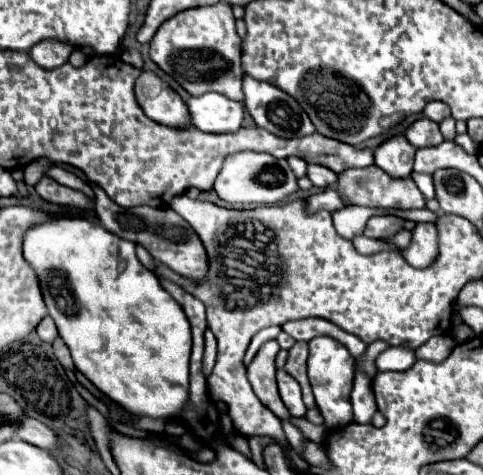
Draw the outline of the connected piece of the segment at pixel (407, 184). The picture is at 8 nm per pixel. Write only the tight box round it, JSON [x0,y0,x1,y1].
[337,166,425,210]

